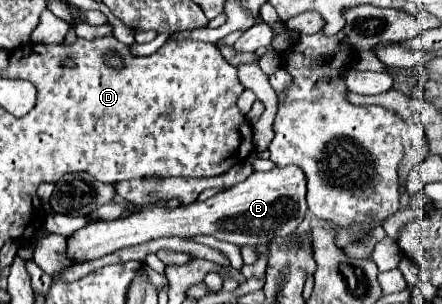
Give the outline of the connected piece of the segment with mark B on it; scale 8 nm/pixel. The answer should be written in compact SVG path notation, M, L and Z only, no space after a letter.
M274 167L266 173L252 173L246 181L224 189L206 201L194 201L180 207L154 207L128 213L114 221L88 223L74 231L66 241L66 255L72 261L100 259L122 247L138 245L158 237L194 239L198 235L212 235L218 241L228 241L238 247L268 245L276 237L286 237L296 231L306 213L306 177L298 167Z

